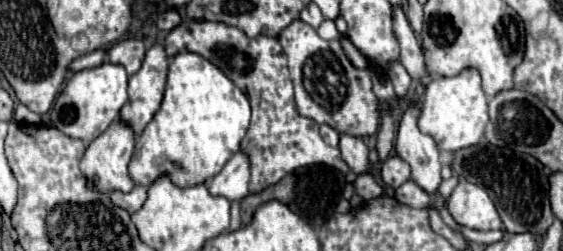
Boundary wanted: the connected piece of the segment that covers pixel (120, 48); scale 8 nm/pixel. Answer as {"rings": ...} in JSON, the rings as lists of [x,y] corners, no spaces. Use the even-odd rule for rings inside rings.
{"rings":[[[124,39],[124,41],[118,41],[112,45],[112,49],[108,51],[108,61],[122,65],[128,75],[134,75],[142,67],[144,55],[146,55],[146,49],[144,49],[142,41]]]}

